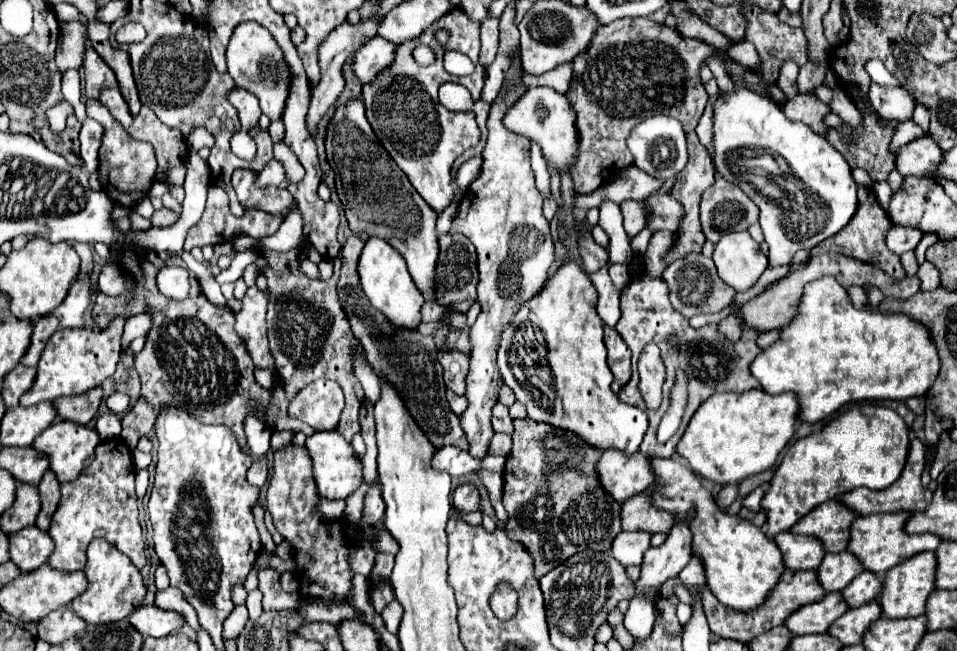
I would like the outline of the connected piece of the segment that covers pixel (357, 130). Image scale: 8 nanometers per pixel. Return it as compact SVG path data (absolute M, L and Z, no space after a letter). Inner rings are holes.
M362 100L348 102L336 110L326 132L326 156L336 174L336 190L342 200L350 230L356 234L382 238L392 248L396 248L406 260L408 272L418 290L424 296L432 296L432 280L436 280L438 256L438 214L428 208L428 204L424 204L404 172L378 142L364 116Z

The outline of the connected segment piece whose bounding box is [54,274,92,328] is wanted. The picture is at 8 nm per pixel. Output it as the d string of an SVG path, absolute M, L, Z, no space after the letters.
M90 274L84 280L76 278L76 282L70 286L68 296L54 312L54 316L60 320L60 326L66 326L66 328L82 326L82 314L90 308L90 302L92 302L90 298L92 298Z

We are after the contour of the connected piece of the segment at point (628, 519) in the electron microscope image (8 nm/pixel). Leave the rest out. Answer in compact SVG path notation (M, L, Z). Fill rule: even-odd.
M644 492L628 498L622 504L622 528L624 530L646 530L646 532L664 532L668 534L676 516L672 512L660 512L660 508L652 508L648 504L648 496Z

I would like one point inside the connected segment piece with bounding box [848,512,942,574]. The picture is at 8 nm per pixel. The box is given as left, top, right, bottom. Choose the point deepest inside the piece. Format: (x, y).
(880, 542)

